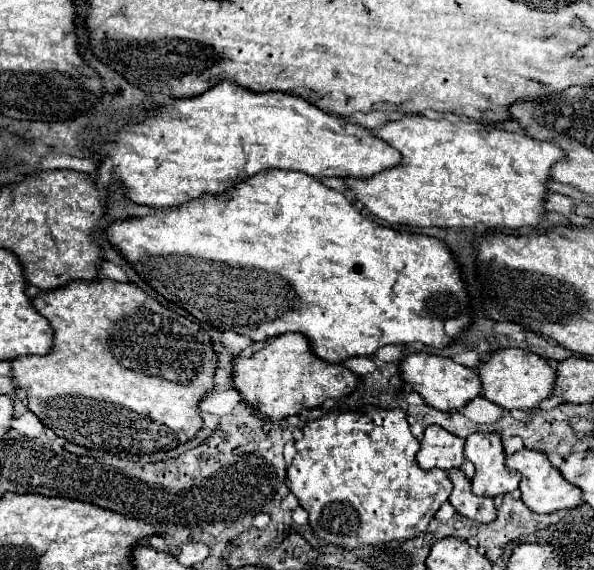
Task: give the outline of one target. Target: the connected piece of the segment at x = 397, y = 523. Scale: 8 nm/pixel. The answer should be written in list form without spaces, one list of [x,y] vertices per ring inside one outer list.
[[[364,405],[356,411],[330,411],[320,419],[308,421],[302,429],[304,437],[296,441],[296,457],[286,469],[290,491],[298,497],[300,507],[310,513],[310,525],[328,543],[346,549],[386,543],[392,539],[412,539],[426,531],[430,519],[452,493],[452,481],[446,471],[424,471],[416,463],[420,449],[418,439],[410,433],[406,413],[402,409],[380,409]]]

